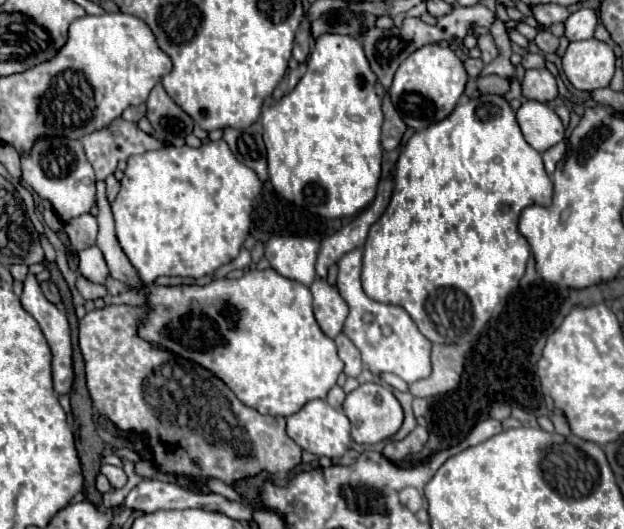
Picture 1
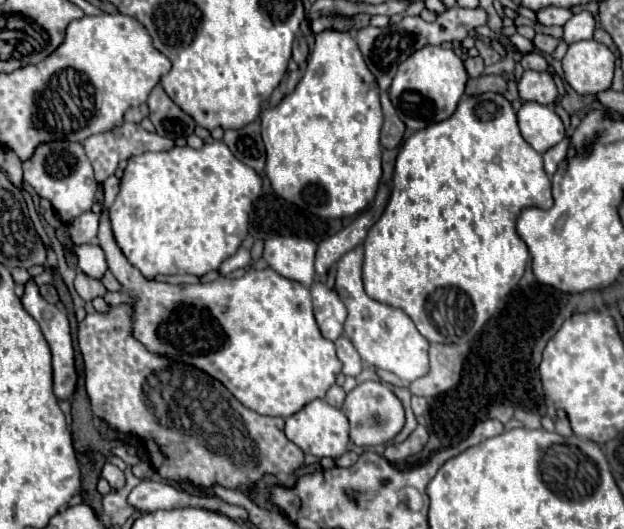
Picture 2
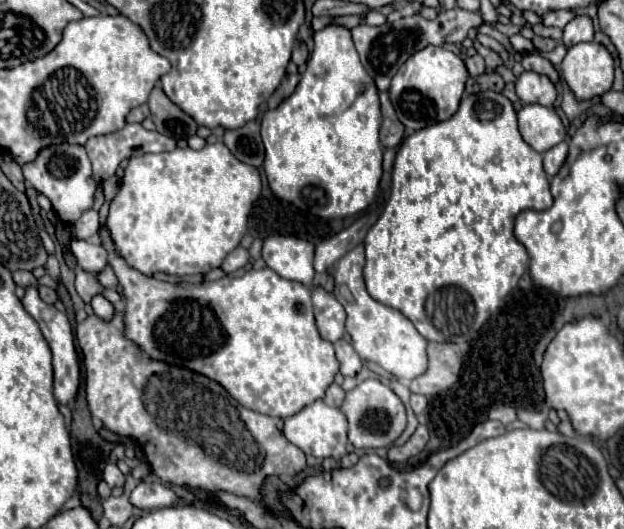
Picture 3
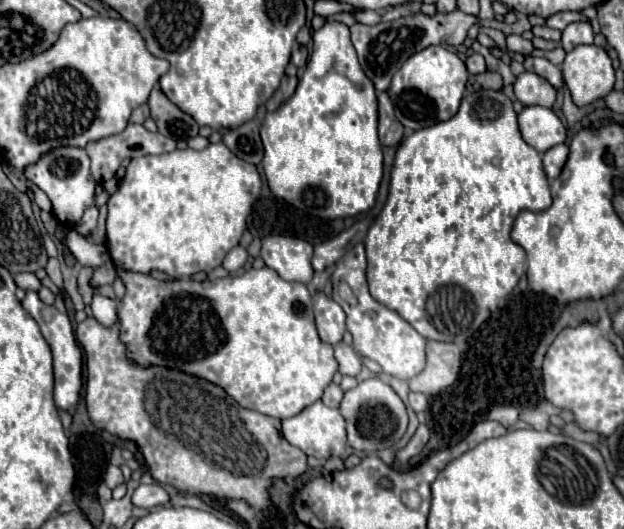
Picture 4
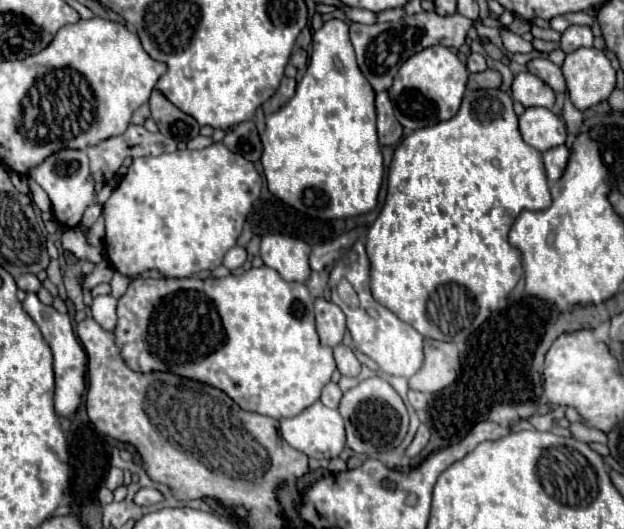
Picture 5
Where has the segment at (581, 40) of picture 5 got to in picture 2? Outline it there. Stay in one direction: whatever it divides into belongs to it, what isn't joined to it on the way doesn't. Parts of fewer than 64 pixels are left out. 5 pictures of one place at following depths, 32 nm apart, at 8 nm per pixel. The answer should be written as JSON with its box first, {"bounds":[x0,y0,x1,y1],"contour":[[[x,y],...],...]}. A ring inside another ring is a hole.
{"bounds":[564,10,594,44],"contour":[[[582,10],[574,14],[566,24],[564,24],[564,40],[568,44],[578,42],[578,40],[590,40],[594,34],[594,16],[588,10]]]}

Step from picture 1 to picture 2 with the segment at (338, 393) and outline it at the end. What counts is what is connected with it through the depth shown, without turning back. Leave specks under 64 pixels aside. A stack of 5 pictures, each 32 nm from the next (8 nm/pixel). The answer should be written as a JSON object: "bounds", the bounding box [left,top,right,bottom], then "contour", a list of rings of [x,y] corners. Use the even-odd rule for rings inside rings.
{"bounds":[326,384,346,408],"contour":[[[334,384],[330,390],[328,390],[328,394],[326,394],[326,402],[330,404],[330,406],[334,406],[334,408],[340,408],[342,406],[342,402],[344,402],[344,398],[346,398],[346,392],[338,386],[338,384]]]}

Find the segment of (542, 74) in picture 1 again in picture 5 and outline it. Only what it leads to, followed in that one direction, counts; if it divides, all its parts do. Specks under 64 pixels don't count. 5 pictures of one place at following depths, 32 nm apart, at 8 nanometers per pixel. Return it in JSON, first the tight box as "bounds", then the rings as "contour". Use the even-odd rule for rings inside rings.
{"bounds":[512,72,556,108],"contour":[[[522,72],[514,78],[512,96],[526,108],[530,108],[530,106],[552,108],[554,100],[556,100],[552,88],[548,88],[548,84],[544,84],[544,80],[540,80],[538,76],[534,76],[530,72]]]}

